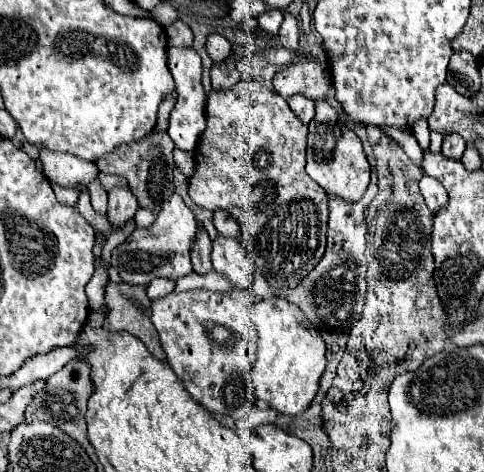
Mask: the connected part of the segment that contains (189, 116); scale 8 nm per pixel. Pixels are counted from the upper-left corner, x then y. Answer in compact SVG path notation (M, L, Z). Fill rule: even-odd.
M169 46L167 50L169 54L169 70L179 86L179 96L177 96L177 102L171 110L171 120L169 120L169 136L171 140L175 142L177 148L181 150L195 150L197 146L197 140L201 138L205 126L207 126L207 120L205 120L205 104L207 104L207 94L203 92L203 86L201 86L201 56L197 54L197 50L193 46L181 46L181 48L175 48L175 46Z

